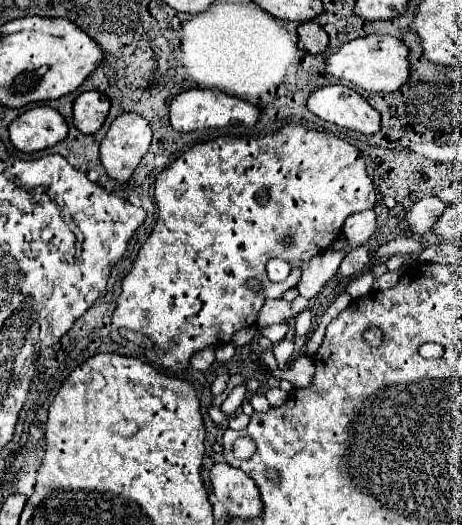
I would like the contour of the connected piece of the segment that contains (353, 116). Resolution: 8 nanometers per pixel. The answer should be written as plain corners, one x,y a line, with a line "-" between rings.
342,84
314,90
306,106
318,118
354,132
376,134
380,130
380,114
358,92

